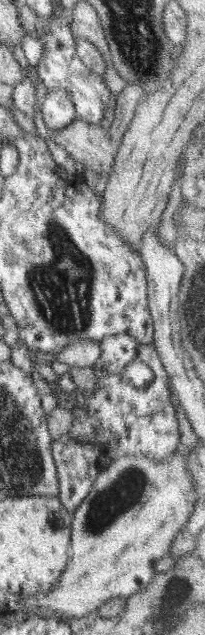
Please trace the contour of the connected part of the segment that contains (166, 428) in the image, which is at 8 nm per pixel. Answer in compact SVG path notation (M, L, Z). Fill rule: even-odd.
M116 334L104 338L100 344L100 358L92 366L98 379L98 388L86 398L89 409L85 411L77 404L72 409L74 424L67 434L52 443L51 453L59 478L58 497L71 514L86 498L100 471L113 459L122 455L143 455L144 458L162 462L181 447L176 409L170 401L171 382L153 343L140 344L128 334ZM126 356L130 356L130 360L134 356L152 368L154 382L148 386L148 392L146 386L134 388L122 382L124 366L130 362Z

